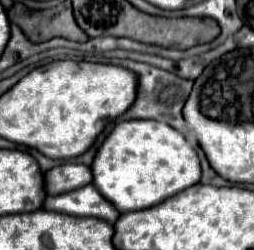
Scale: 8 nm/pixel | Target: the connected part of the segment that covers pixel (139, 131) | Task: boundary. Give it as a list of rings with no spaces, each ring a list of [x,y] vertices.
[[[119,121],[105,137],[93,163],[93,185],[119,213],[153,207],[167,197],[195,185],[201,177],[199,157],[185,137],[163,121]]]

